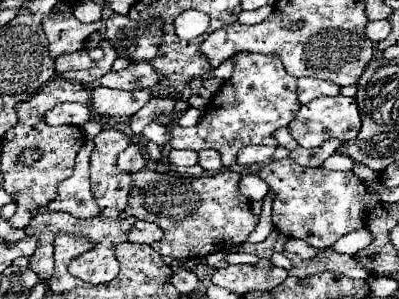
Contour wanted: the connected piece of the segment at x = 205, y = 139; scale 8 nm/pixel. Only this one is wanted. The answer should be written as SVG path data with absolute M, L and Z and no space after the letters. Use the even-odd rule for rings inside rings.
M241 52L237 54L233 76L223 82L223 86L209 100L199 124L191 128L173 126L169 144L171 148L187 148L195 152L213 148L221 154L223 166L231 167L237 163L237 154L245 146L271 144L271 134L279 126L289 124L299 106L297 80L285 72L279 58Z

